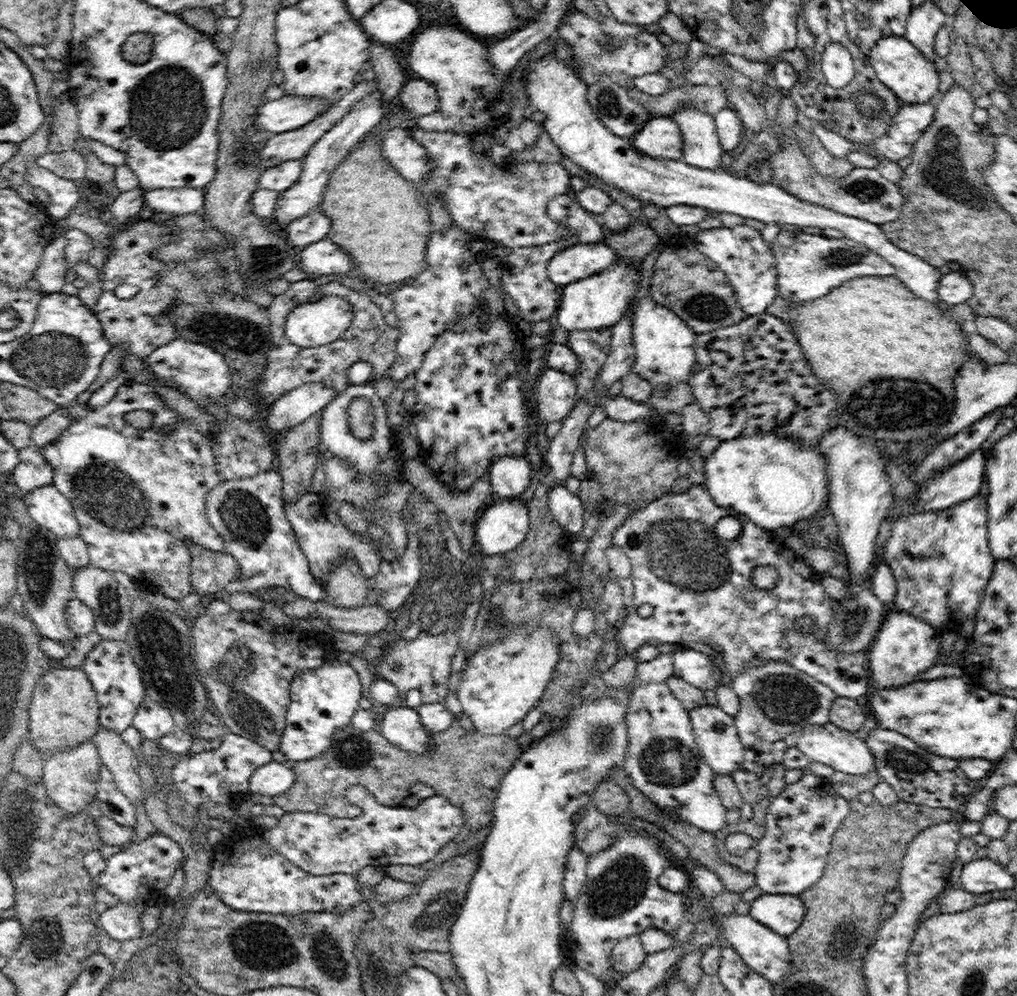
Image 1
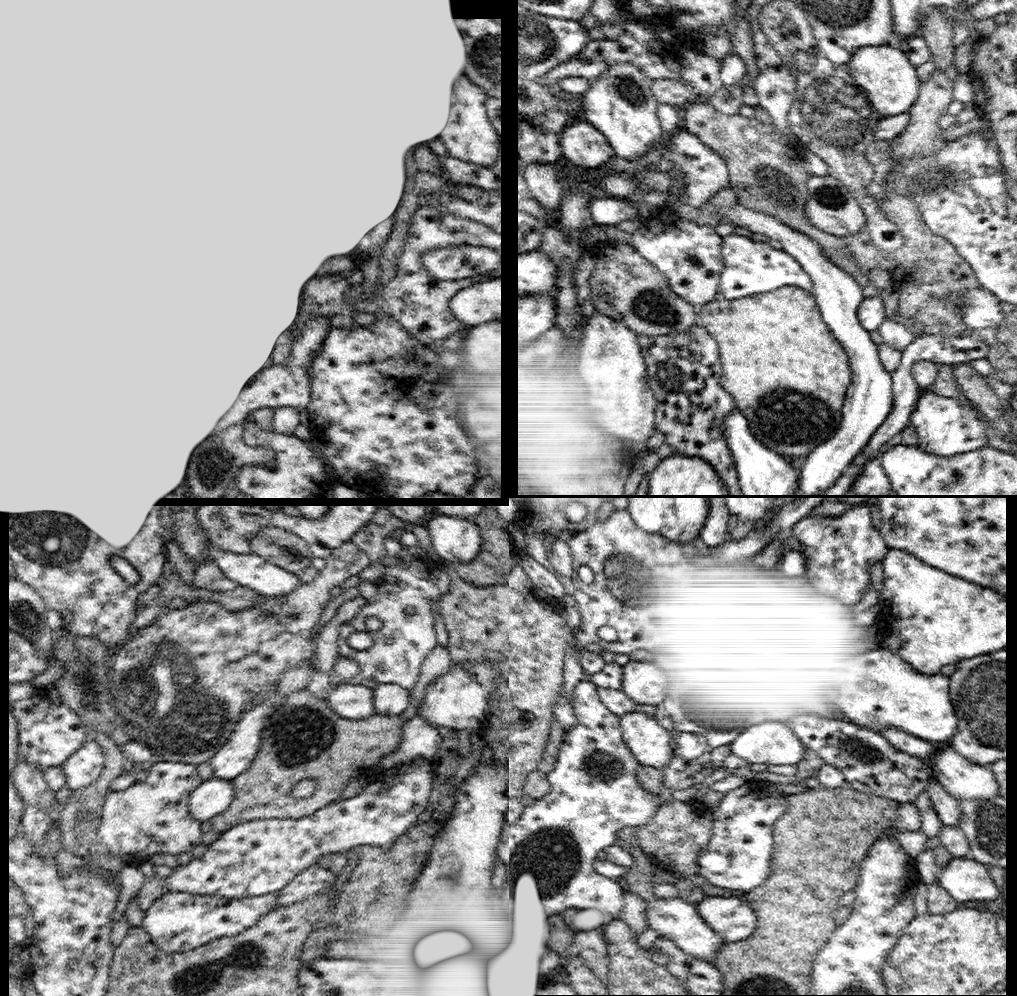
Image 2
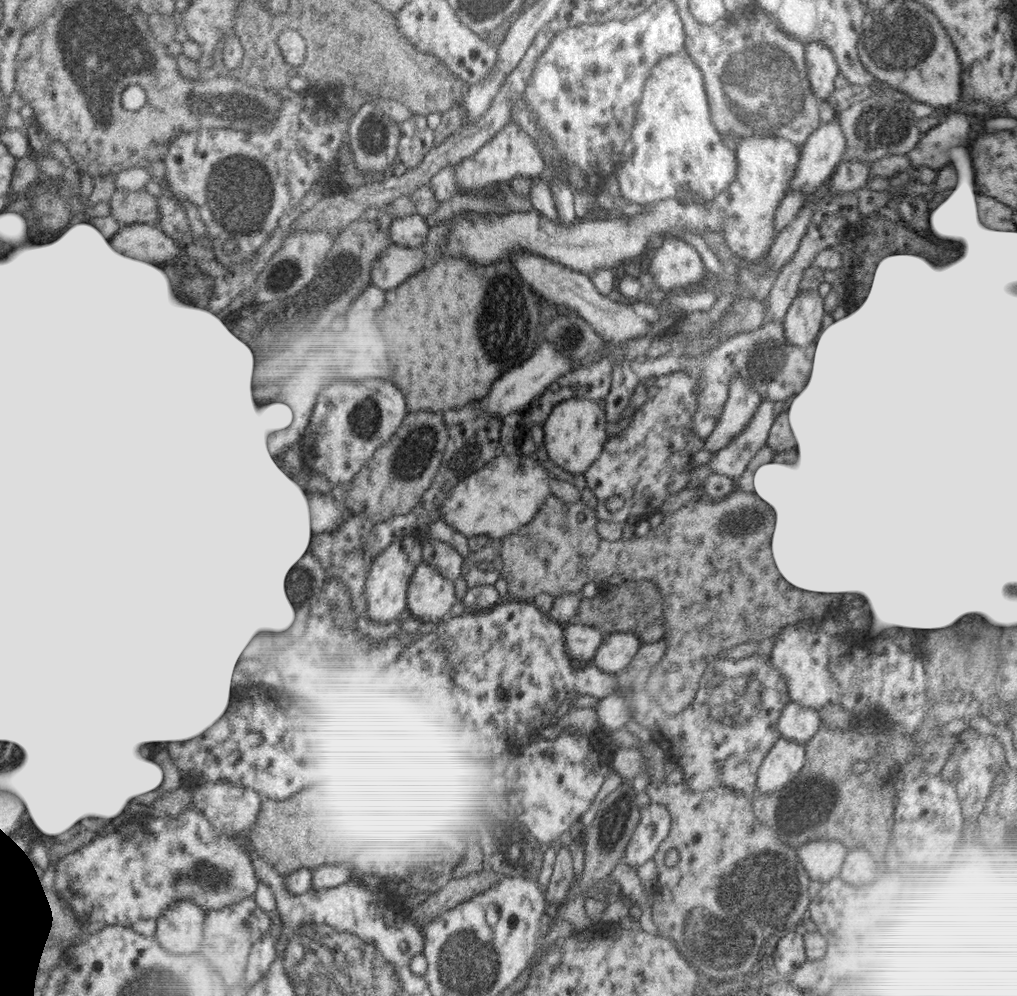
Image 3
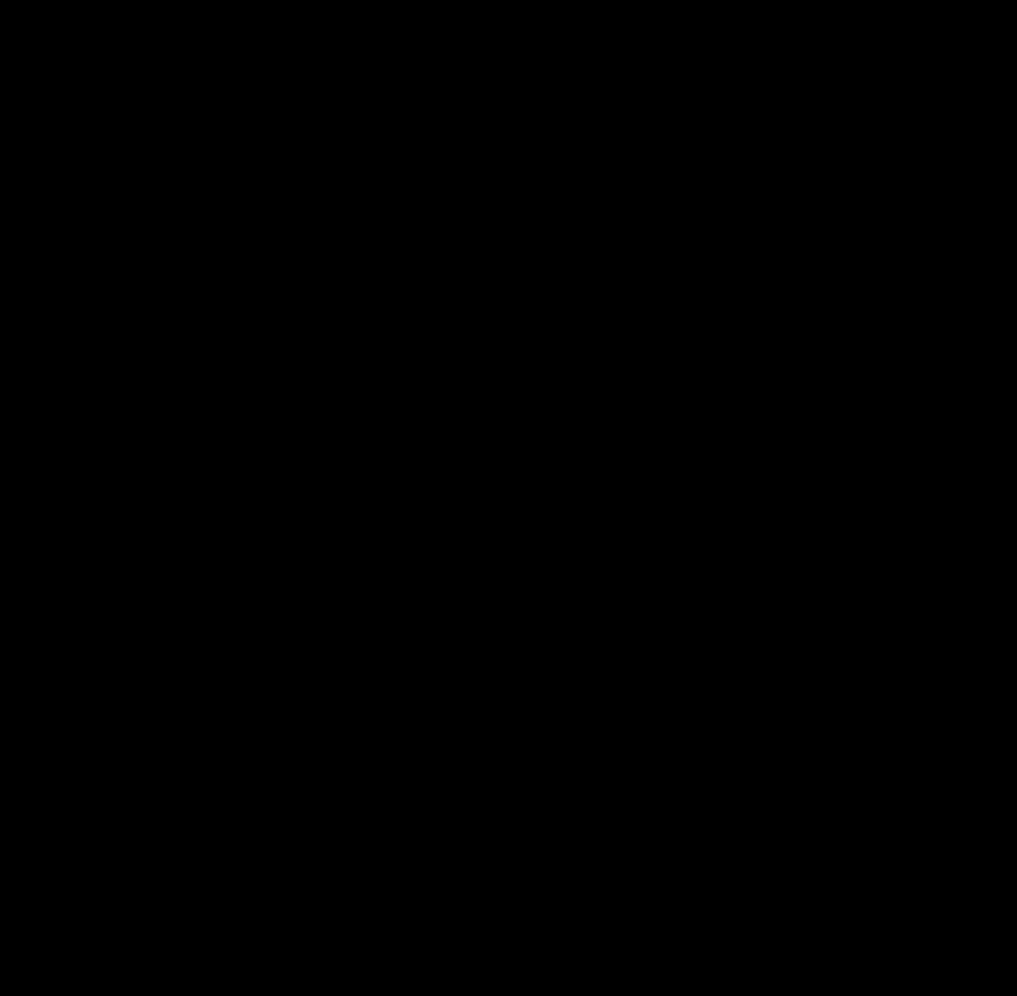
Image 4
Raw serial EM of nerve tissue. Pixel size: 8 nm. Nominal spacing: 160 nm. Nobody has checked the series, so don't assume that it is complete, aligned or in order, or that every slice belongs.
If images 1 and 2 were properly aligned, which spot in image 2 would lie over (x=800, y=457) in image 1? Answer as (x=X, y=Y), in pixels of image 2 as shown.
(x=726, y=472)

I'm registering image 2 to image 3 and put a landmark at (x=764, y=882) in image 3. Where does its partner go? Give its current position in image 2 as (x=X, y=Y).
(x=208, y=710)

